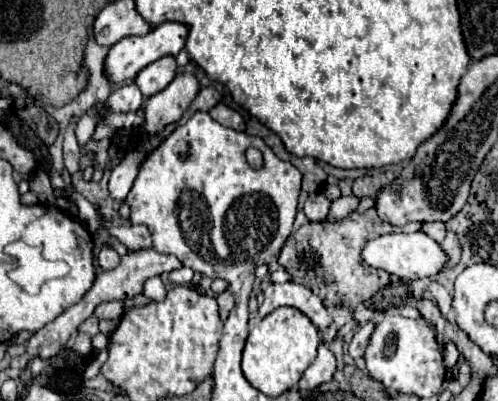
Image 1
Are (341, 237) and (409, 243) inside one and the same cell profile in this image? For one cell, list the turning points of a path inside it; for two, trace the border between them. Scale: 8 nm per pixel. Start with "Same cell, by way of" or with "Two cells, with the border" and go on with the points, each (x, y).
Two cells, with the border (391, 275), (388, 272), (384, 272), (384, 270), (369, 267), (362, 260), (361, 251), (364, 249), (364, 246), (370, 240), (384, 234), (421, 231)

